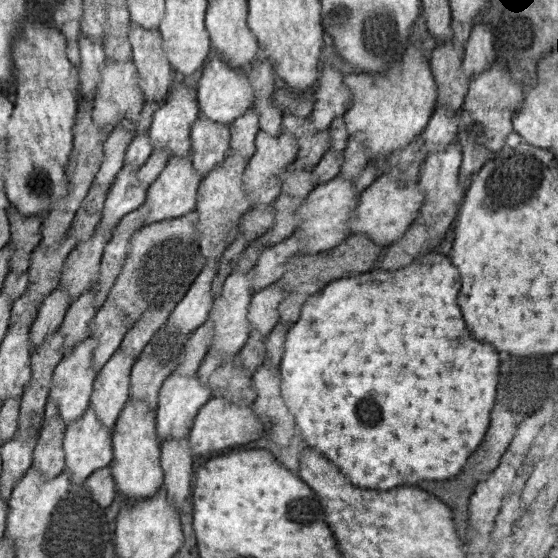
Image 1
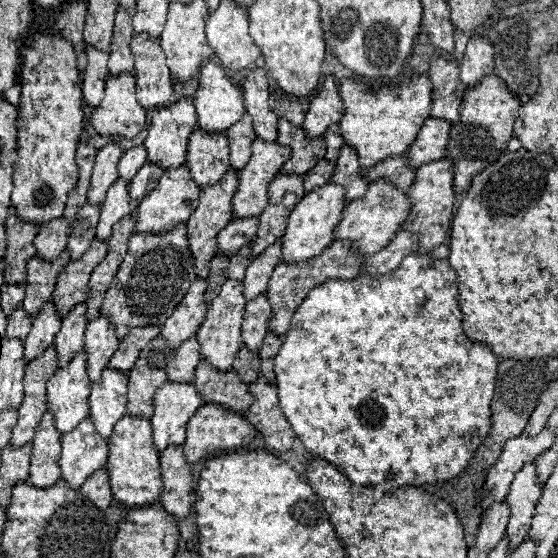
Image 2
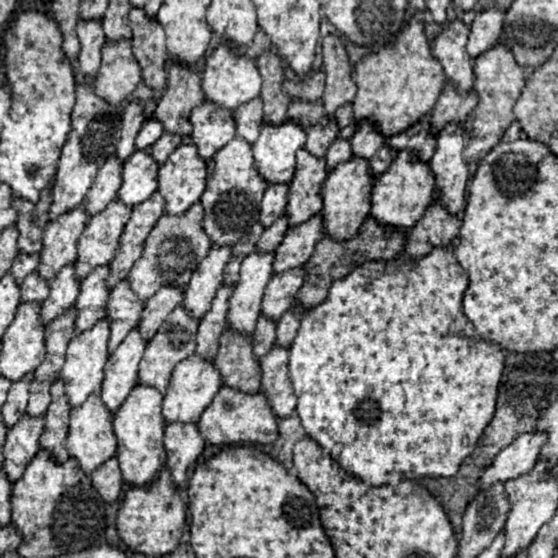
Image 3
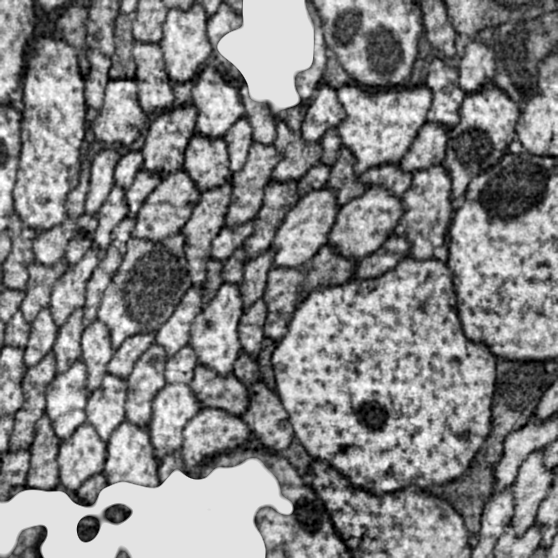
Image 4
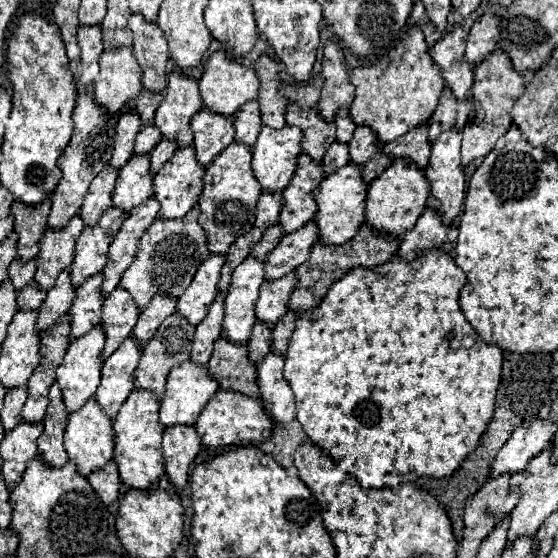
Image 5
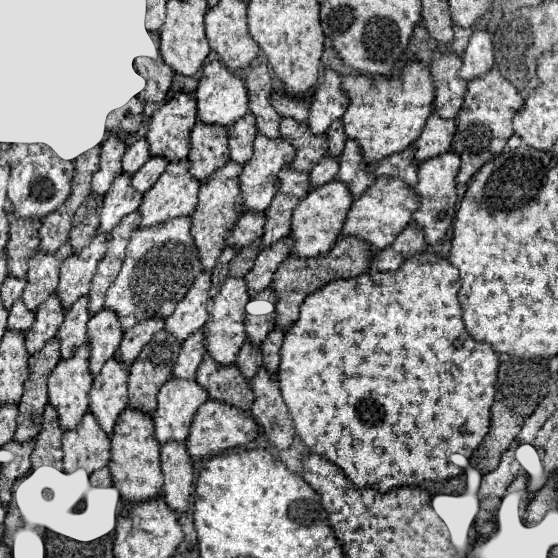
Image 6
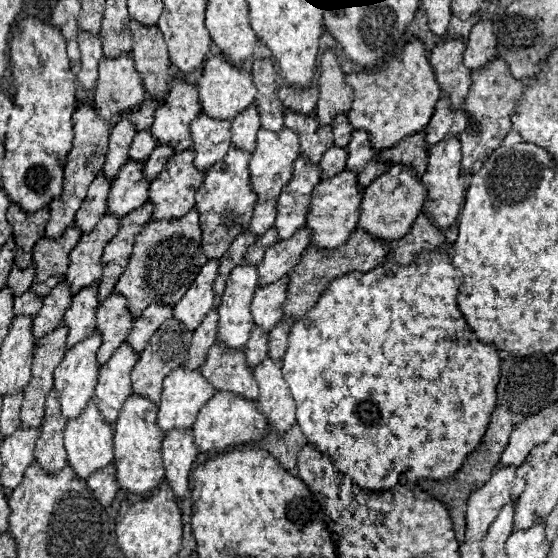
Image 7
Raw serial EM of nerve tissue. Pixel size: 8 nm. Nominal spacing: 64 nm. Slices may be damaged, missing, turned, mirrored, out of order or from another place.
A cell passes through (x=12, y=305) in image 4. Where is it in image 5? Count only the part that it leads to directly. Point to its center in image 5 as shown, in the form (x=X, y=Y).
(x=22, y=272)

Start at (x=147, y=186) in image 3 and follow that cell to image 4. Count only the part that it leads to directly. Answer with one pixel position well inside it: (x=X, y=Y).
(x=115, y=211)

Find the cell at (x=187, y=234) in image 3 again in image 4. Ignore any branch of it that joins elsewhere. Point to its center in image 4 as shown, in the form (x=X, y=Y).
(x=144, y=293)

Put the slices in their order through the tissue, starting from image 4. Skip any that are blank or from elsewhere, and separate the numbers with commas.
4, 2, 6, 1, 7, 5, 3

